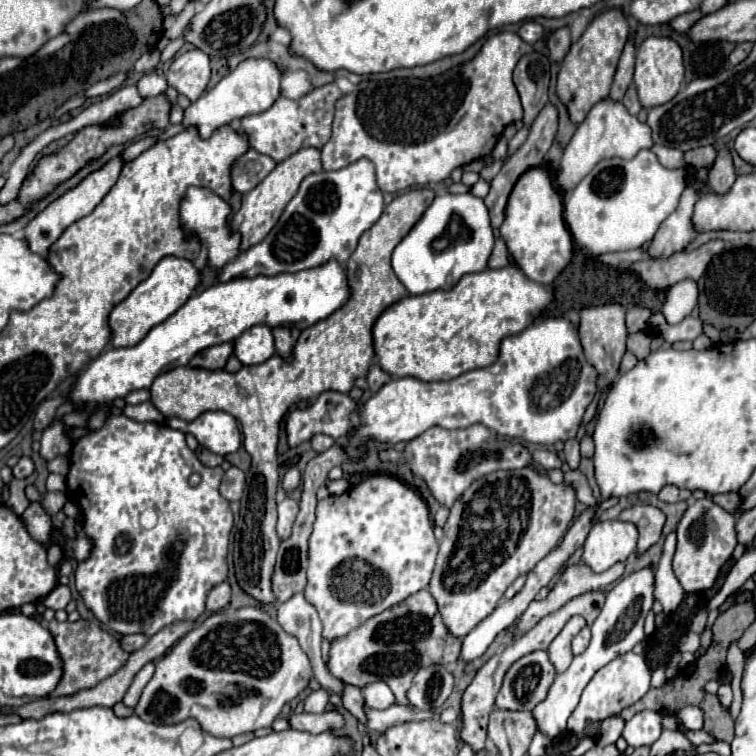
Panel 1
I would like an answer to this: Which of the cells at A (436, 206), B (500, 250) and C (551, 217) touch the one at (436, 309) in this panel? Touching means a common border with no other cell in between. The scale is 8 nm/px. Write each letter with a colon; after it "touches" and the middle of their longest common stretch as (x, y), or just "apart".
A: touches (448, 288)
B: touches (499, 268)
C: touches (527, 276)

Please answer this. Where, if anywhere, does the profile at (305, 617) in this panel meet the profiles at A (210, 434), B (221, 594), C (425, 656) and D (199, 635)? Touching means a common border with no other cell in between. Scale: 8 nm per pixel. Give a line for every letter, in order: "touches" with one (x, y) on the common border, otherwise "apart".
A: apart
B: apart
C: touches (332, 674)
D: touches (299, 645)

